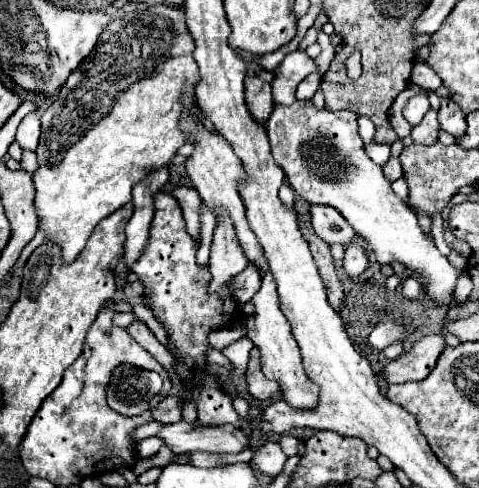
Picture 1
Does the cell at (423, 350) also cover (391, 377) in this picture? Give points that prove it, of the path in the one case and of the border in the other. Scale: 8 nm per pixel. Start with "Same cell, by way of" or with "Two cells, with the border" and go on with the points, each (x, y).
Same cell, by way of (410, 365)

